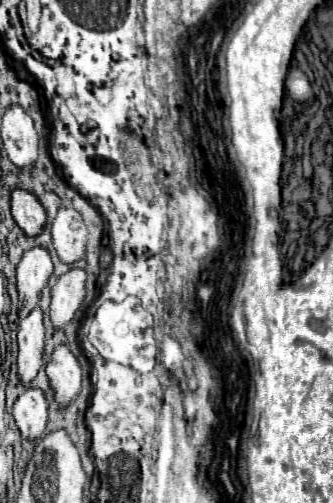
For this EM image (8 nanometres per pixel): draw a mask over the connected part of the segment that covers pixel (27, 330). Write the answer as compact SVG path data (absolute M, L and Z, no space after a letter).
M36 308L18 326L18 378L22 384L30 384L40 366L44 352L44 324L42 310Z

